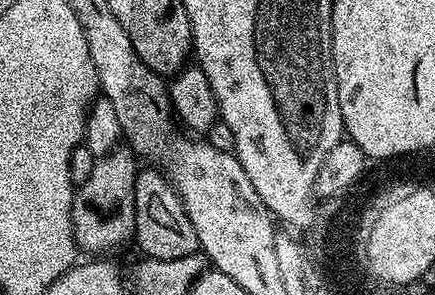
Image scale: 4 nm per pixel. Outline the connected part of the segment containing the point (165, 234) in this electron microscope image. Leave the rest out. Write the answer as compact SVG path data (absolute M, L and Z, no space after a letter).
M139 170L134 179L136 189L136 225L134 239L143 252L143 256L151 259L175 259L195 254L199 250L196 229L192 229L192 221L188 221L188 213L184 213L184 205L175 193L174 186L161 170Z

